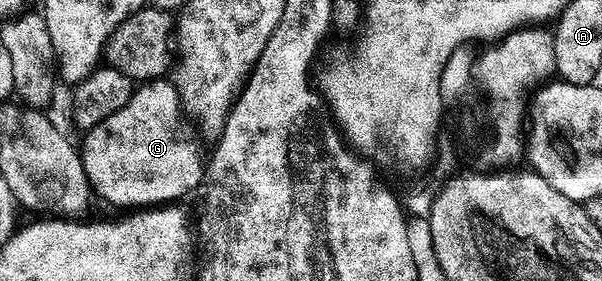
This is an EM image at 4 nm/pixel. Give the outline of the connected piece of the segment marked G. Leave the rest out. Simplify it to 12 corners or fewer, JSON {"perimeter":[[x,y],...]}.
{"perimeter":[[141,83],[87,129],[93,193],[127,210],[199,189],[175,83]]}

